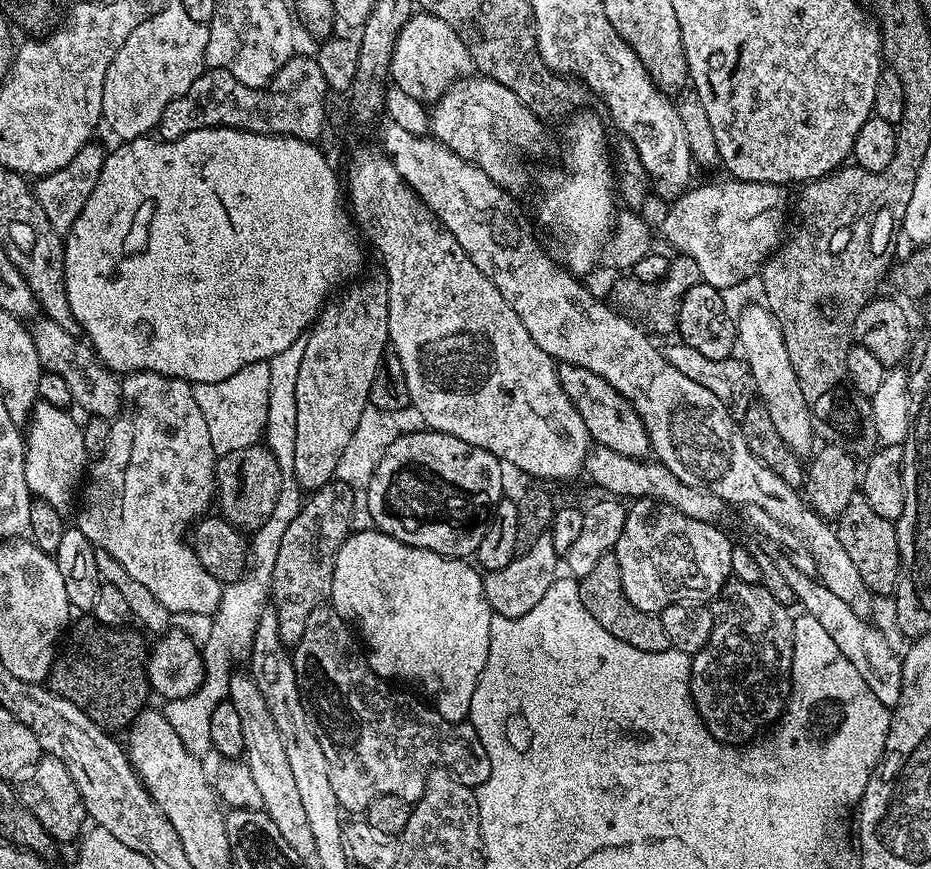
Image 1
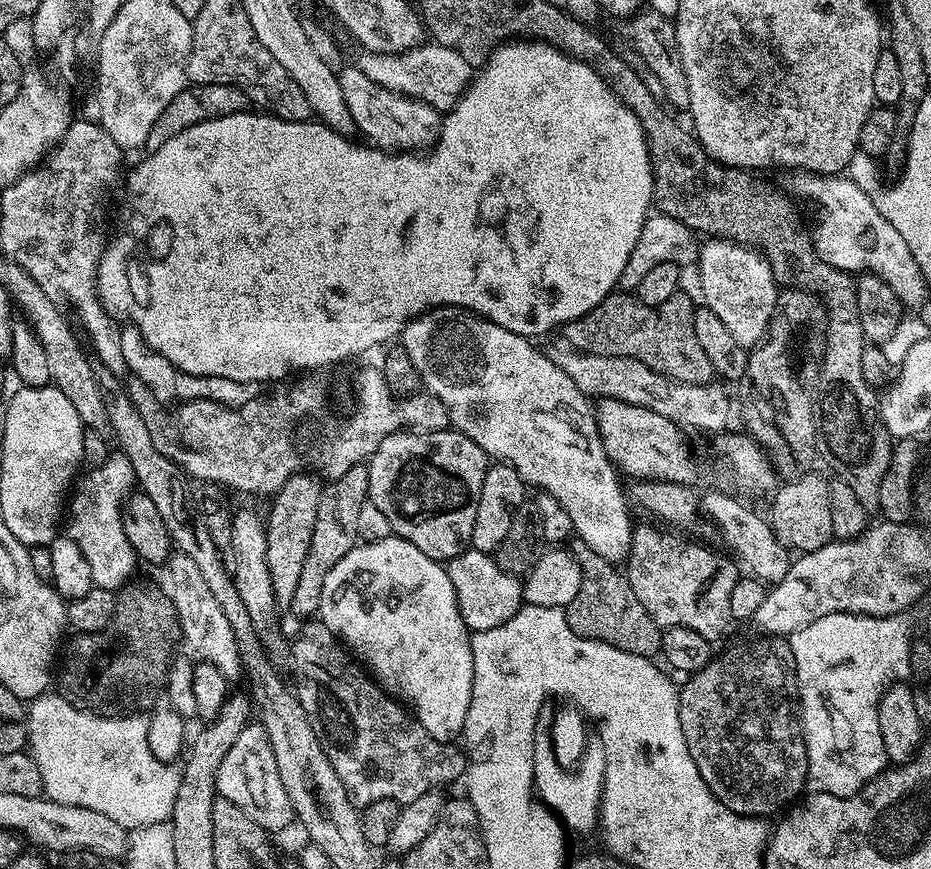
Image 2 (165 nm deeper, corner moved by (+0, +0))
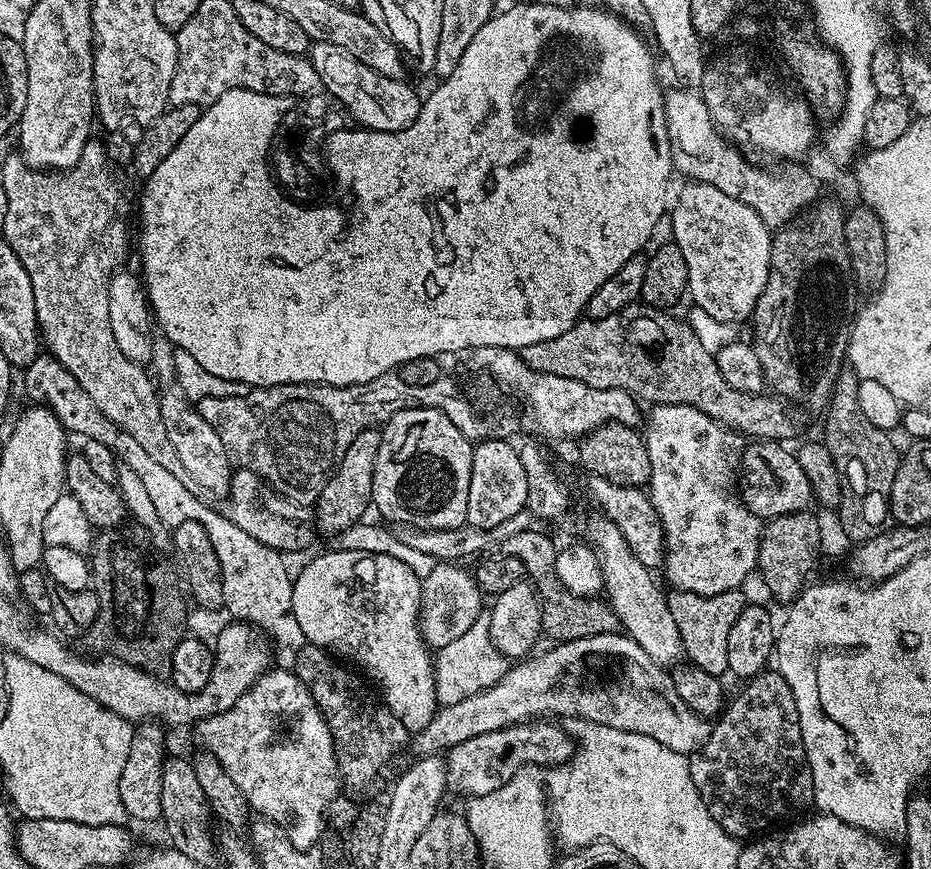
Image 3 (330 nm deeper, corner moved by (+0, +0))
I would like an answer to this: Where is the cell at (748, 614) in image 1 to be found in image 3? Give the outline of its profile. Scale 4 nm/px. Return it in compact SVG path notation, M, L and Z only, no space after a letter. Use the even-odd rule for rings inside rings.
M765 670L741 688L744 689L733 700L731 697L727 701L722 715L713 723L717 724L713 728L711 725L703 746L689 759L688 765L690 778L694 786L698 786L698 794L702 802L706 802L706 810L714 822L722 826L725 837L737 836L747 841L785 822L795 821L801 815L799 812L814 799L814 782L802 742L798 706L786 678L782 678L778 671Z

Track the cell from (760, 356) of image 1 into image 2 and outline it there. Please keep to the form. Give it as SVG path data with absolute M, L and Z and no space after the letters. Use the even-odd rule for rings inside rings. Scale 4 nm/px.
M708 238L699 245L698 265L700 264L700 292L704 295L703 303L718 318L722 318L722 323L730 334L734 334L737 342L745 346L756 346L765 337L771 316L774 314L776 297L778 295L778 281L776 275L772 273L772 267L768 261L756 251L743 244L735 244L733 240L723 238Z

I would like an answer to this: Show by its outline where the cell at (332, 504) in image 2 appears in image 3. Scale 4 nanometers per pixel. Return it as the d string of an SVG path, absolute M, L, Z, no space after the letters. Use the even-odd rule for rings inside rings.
M373 426L362 430L354 442L350 442L350 450L342 458L336 473L326 482L322 494L314 505L314 519L317 529L328 536L335 537L346 529L365 519L364 511L372 504L372 479L374 478L374 462L378 458L378 446L382 446L381 429Z

